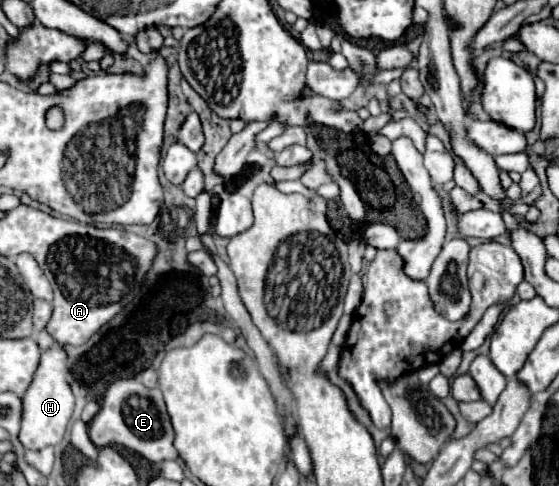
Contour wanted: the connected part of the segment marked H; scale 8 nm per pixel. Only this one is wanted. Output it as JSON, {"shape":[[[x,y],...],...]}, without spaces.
{"shape":[[[53,344],[51,348],[43,350],[41,354],[41,364],[35,372],[35,378],[29,386],[29,390],[23,394],[25,402],[25,418],[21,420],[21,444],[29,450],[41,450],[45,446],[55,446],[61,442],[65,428],[71,420],[73,406],[75,406],[75,396],[71,392],[71,368],[69,368],[69,356],[63,348],[63,344]]]}

